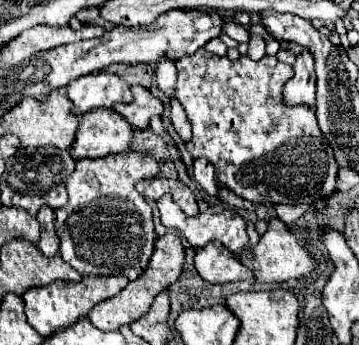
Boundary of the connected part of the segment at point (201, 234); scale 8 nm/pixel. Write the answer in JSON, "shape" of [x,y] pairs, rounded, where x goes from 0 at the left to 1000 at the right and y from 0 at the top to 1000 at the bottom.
{"shape":[[[451,568],[451,580],[435,586],[440,591],[440,609],[446,609],[446,638],[462,661],[479,661],[490,667],[496,678],[507,678],[529,707],[535,719],[557,719],[557,713],[574,713],[579,701],[591,696],[613,696],[630,719],[641,719],[641,730],[663,736],[674,730],[685,713],[691,713],[691,678],[685,678],[685,643],[680,632],[652,614],[652,609],[607,609],[607,614],[557,614],[552,626],[529,632],[518,626],[496,591],[485,591],[474,580],[474,568]]]}

